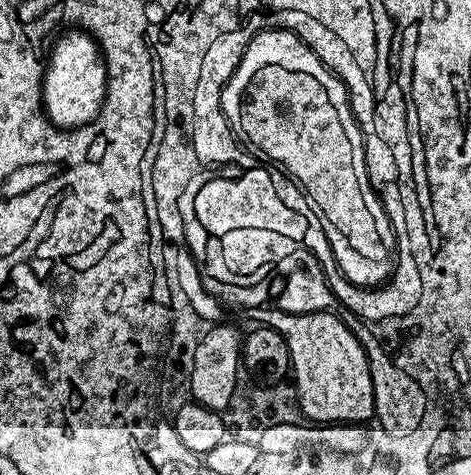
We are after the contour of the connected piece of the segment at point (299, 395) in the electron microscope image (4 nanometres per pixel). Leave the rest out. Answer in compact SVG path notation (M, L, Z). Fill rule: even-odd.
M325 309L299 315L293 315L287 311L267 311L264 315L268 323L282 328L284 335L288 338L291 345L290 364L297 359L305 359L305 367L291 367L291 374L295 382L295 399L296 402L298 399L299 409L305 414L306 420L324 425L326 423L363 423L374 418L369 362L361 359L361 351L357 351L357 343L349 339L349 331L345 331L345 323L341 317Z

